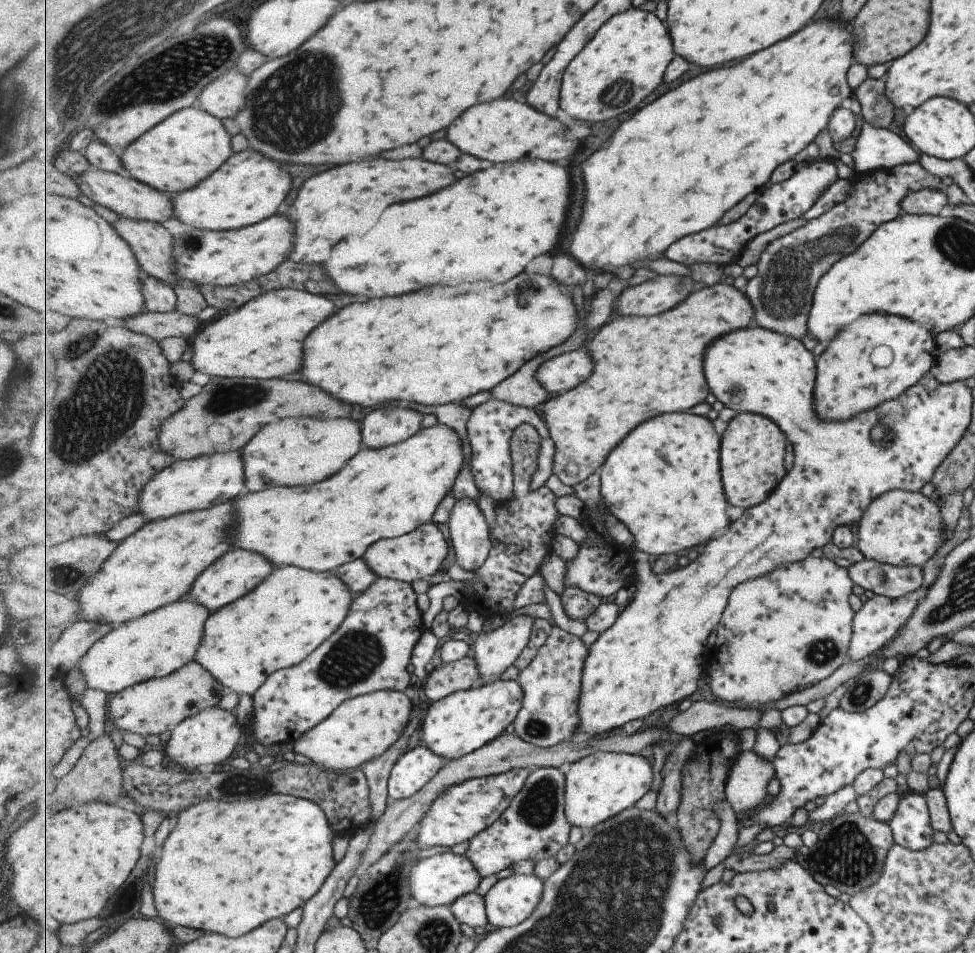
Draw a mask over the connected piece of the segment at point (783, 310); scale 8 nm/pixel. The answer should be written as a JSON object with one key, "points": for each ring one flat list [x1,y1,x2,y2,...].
{"points":[[917,162,895,166,891,170,859,172,848,179,851,192,843,202,808,220,803,228,765,246,757,262,759,274,748,282,746,290,755,308,755,321,759,327,802,341,806,335,814,289,831,265,857,250,879,225,897,218,901,211,899,204,909,192,923,188,940,190,939,178,925,172]]}

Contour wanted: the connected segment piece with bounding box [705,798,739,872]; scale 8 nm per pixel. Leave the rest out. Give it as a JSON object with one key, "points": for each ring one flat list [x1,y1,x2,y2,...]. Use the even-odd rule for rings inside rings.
{"points":[[726,798,719,802,719,806,715,806,715,810,719,810,719,820,722,822,722,829,719,831,718,837,707,853,705,861,705,870,709,872,711,868,724,863,731,852,735,850,737,844,737,836,739,836,738,820,731,802]]}

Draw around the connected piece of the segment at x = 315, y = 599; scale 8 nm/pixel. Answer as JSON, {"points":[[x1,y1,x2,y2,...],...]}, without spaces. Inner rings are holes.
{"points":[[297,566,276,568,249,594,212,613,206,622,204,640,197,651,196,661,211,671,228,691,234,691,238,696,249,694,253,697,271,674,305,661,329,640,350,613,354,597,351,588,335,572,313,572]]}

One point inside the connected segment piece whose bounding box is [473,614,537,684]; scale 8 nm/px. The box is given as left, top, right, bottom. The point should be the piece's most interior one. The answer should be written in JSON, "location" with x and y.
{"location":[496,650]}

